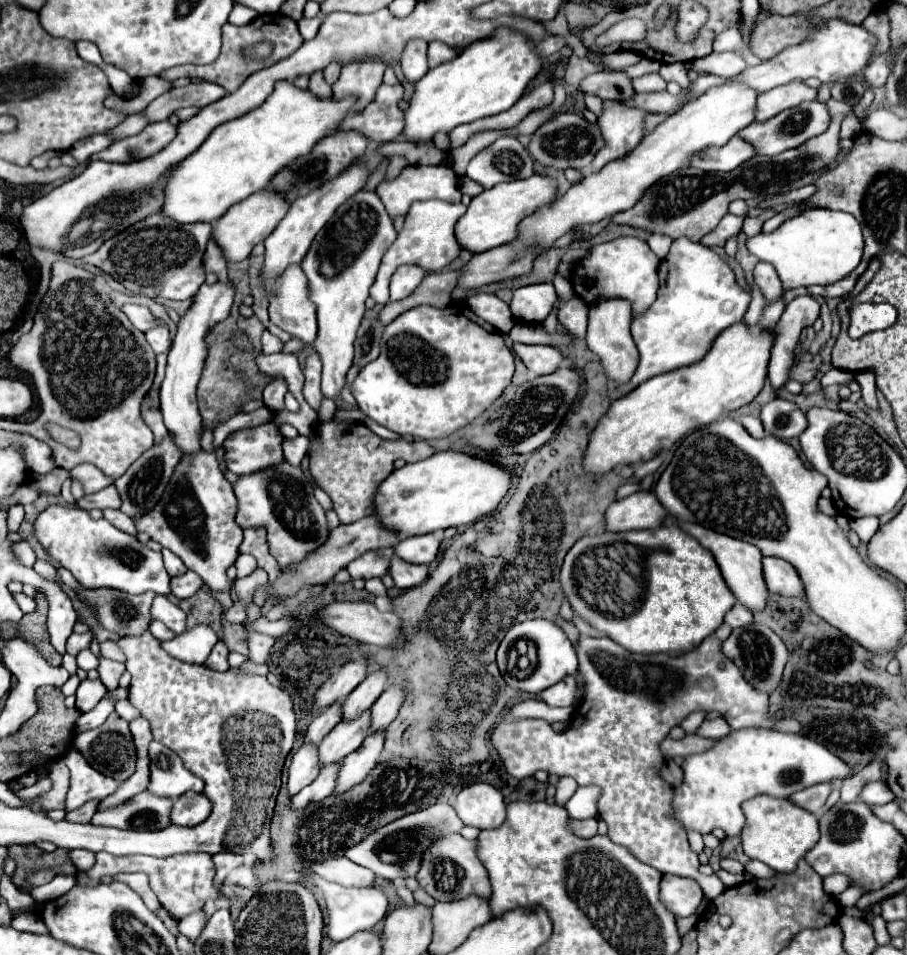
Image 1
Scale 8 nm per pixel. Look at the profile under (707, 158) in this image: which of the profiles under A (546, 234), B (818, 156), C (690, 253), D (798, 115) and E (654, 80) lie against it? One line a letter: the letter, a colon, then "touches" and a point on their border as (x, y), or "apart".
A: touches (709, 145)
B: touches (720, 171)
C: apart
D: touches (748, 142)
E: apart

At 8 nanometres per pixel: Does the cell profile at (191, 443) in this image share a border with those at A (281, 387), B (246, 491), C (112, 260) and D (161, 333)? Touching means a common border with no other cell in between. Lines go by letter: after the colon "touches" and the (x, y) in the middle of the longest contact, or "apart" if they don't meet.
A: apart
B: apart
C: touches (198, 289)
D: touches (170, 347)

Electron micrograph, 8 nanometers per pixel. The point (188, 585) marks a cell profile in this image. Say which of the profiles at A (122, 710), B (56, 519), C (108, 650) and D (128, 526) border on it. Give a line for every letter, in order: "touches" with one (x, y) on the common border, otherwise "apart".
A: apart
B: touches (169, 585)
C: apart
D: apart

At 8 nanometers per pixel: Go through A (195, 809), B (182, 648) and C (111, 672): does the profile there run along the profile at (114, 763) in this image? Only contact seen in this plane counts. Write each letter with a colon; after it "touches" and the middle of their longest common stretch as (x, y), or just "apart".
A: apart
B: apart
C: apart

